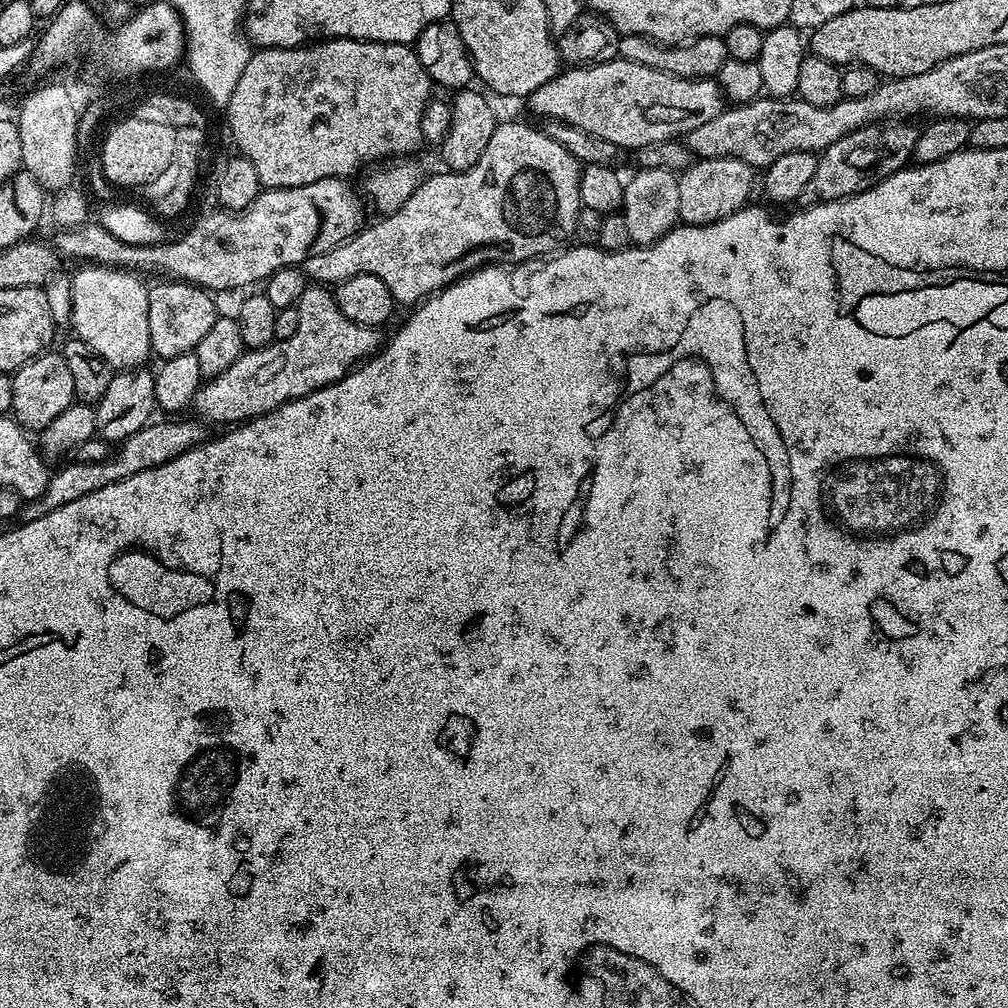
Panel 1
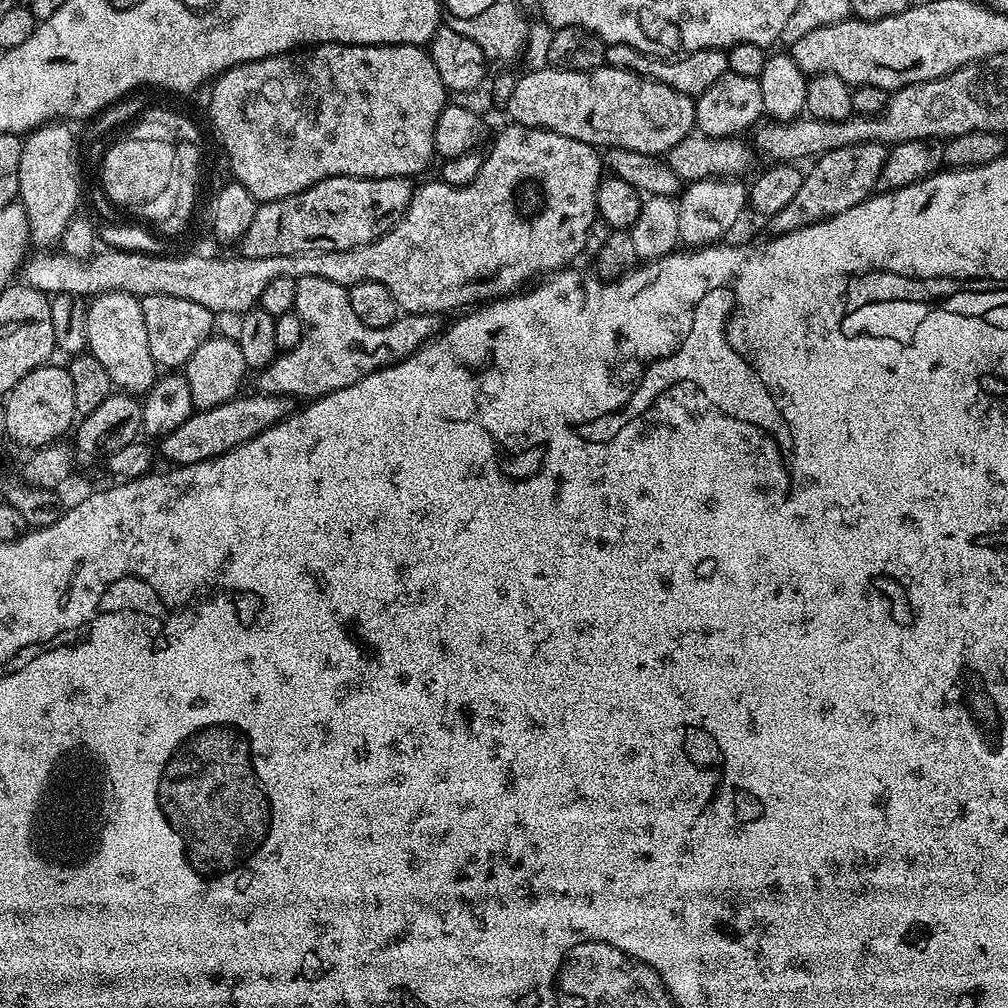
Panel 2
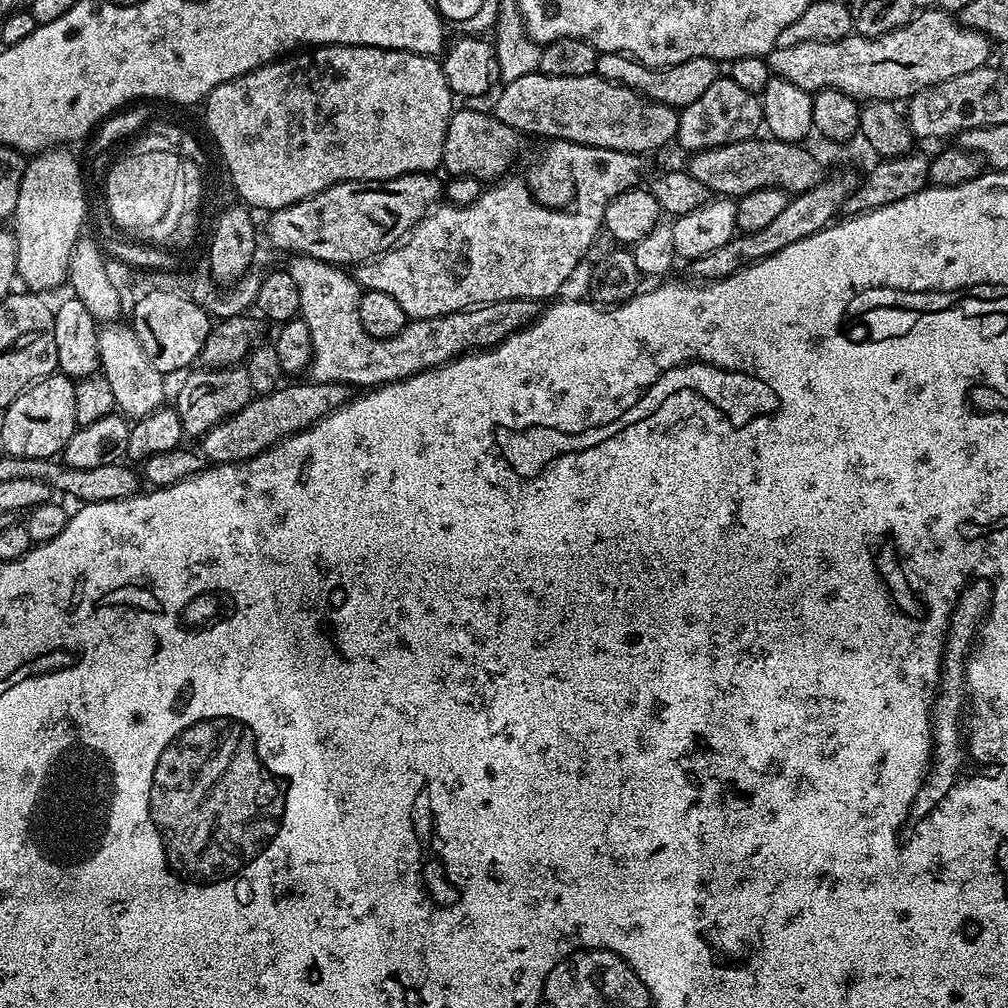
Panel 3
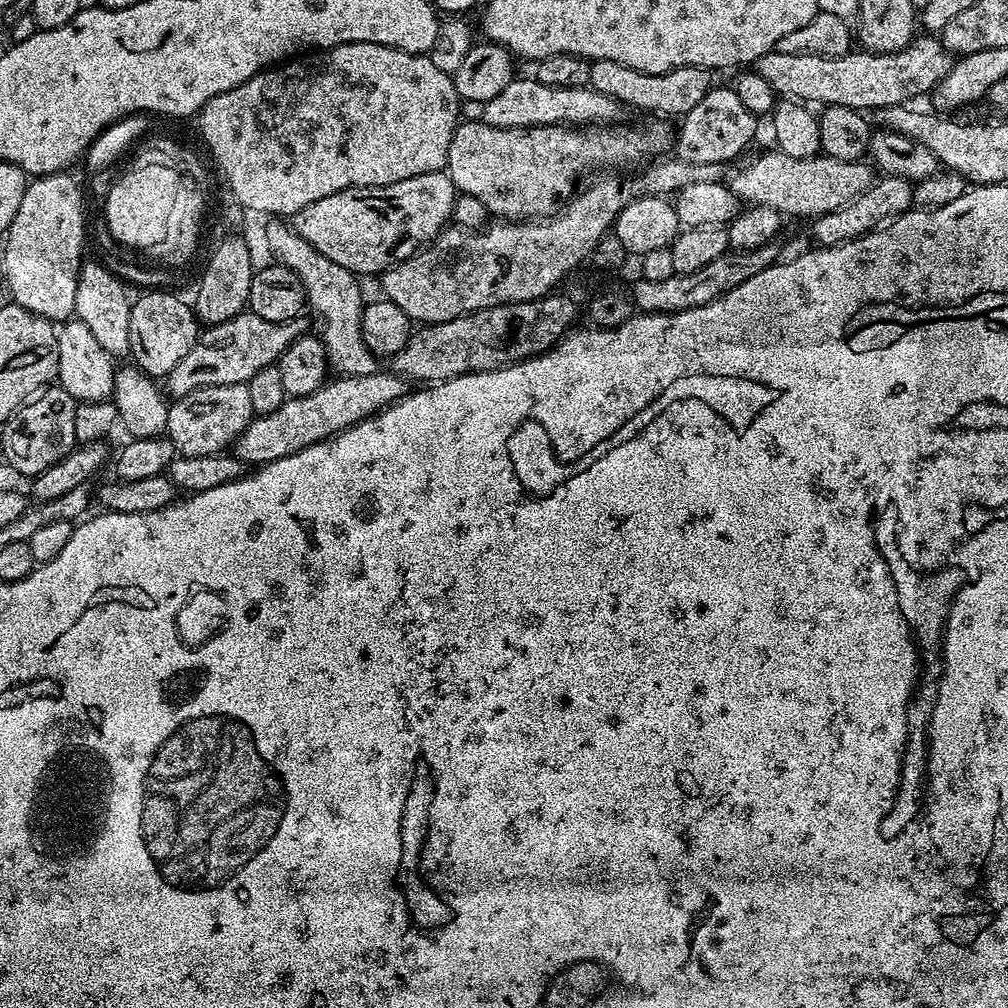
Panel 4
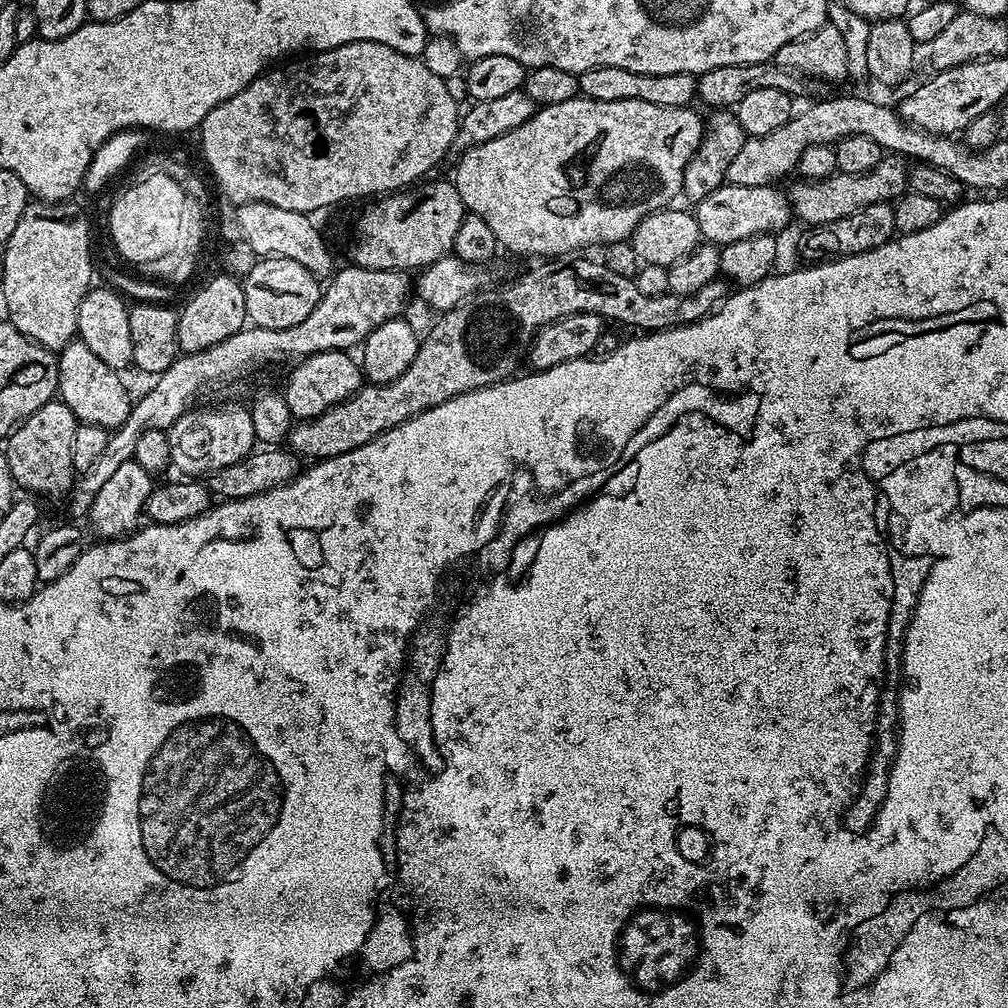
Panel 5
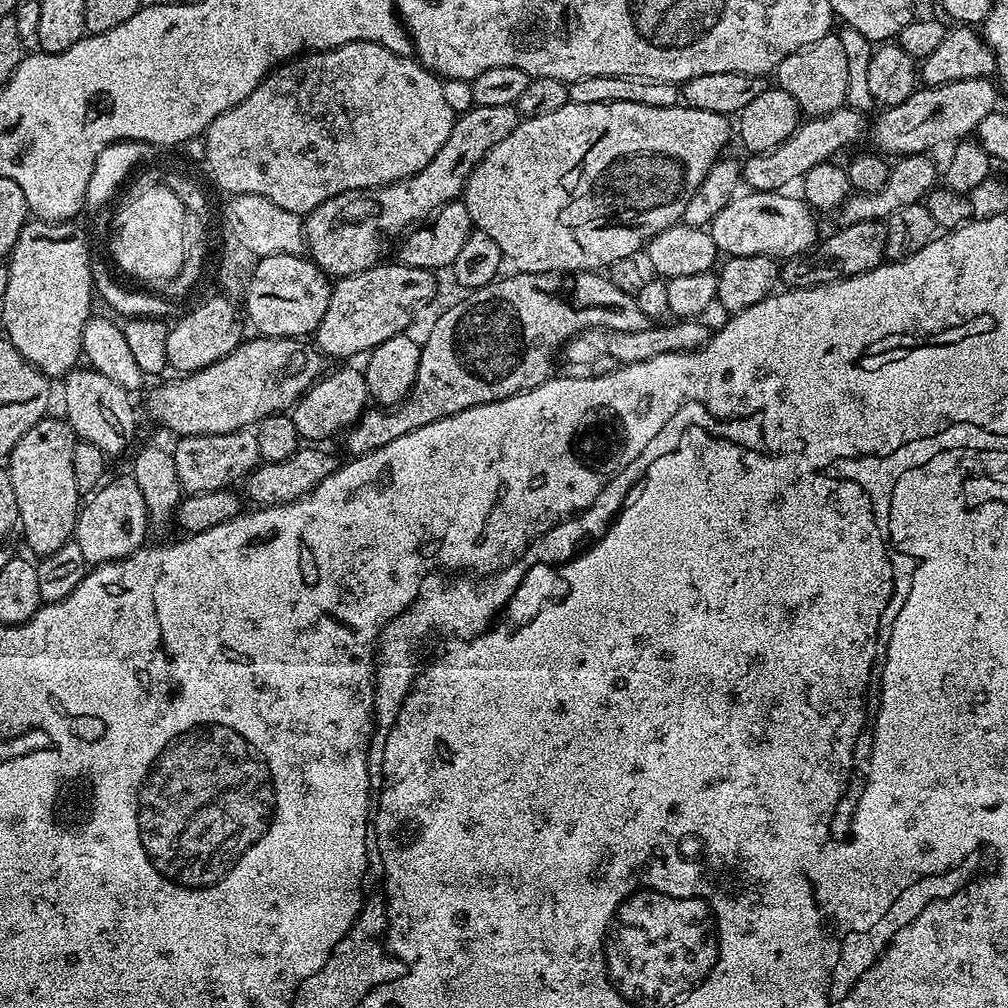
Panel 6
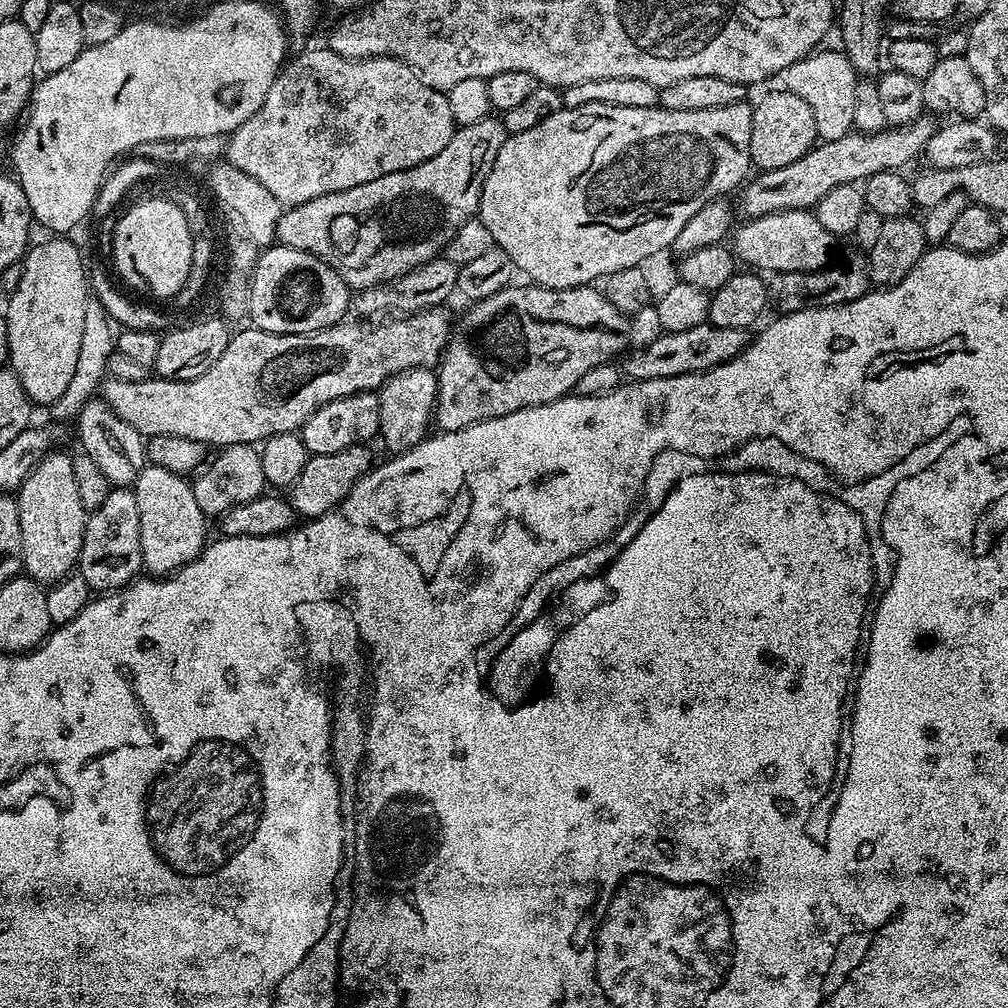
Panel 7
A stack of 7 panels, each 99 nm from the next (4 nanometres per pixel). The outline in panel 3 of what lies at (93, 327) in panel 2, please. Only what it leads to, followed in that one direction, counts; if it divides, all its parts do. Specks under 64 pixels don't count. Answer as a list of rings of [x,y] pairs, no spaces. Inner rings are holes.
[[[108,322],[99,329],[99,333],[99,371],[106,378],[106,382],[110,382],[117,409],[129,421],[135,422],[162,407],[165,403],[165,373],[154,370],[150,358],[146,358],[146,354],[142,354],[142,346],[138,346],[138,338],[132,327],[124,322]]]

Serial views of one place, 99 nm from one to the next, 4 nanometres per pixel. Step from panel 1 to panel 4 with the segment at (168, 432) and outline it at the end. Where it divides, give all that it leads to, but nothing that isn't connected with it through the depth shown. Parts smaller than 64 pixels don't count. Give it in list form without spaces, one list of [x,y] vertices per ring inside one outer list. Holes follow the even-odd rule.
[[[378,370],[374,374],[361,376],[340,374],[335,378],[314,390],[314,394],[285,399],[278,410],[265,416],[256,416],[237,438],[234,445],[235,457],[245,466],[263,466],[278,458],[286,458],[298,450],[306,450],[306,446],[328,440],[347,428],[354,427],[358,422],[375,416],[406,394],[405,377],[391,370]]]

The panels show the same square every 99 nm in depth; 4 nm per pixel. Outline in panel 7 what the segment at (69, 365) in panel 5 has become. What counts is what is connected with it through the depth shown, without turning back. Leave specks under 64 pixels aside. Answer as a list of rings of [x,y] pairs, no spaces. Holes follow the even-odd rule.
[[[93,398],[85,405],[74,420],[76,432],[80,435],[83,455],[94,458],[98,470],[106,474],[109,485],[126,488],[135,485],[138,474],[142,474],[146,463],[146,440],[130,422],[122,422],[118,414],[102,398]]]

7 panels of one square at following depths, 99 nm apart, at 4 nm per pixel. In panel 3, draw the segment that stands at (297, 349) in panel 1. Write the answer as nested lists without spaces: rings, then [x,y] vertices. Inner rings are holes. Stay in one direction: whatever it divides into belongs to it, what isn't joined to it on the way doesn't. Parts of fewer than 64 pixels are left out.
[[[296,254],[291,258],[293,260],[286,264],[286,270],[298,286],[299,315],[306,326],[310,326],[310,373],[311,379],[318,384],[334,382],[349,386],[379,386],[404,380],[415,372],[447,364],[477,345],[486,349],[501,344],[510,334],[528,327],[538,315],[538,304],[534,300],[494,302],[438,318],[409,319],[398,335],[379,340],[362,330],[362,318],[358,318],[362,289],[355,275],[348,273],[347,276],[343,267],[315,260],[313,256]]]

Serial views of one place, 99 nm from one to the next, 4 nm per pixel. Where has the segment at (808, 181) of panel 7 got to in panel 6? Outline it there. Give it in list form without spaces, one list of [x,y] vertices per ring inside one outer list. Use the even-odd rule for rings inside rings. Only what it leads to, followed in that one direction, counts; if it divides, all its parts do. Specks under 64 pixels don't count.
[[[988,78],[920,86],[914,94],[910,94],[910,98],[906,98],[906,102],[893,108],[884,108],[881,116],[871,121],[866,136],[872,139],[871,147],[888,158],[928,154],[933,151],[931,148],[940,148],[948,143],[951,145],[971,137],[982,118],[997,111],[996,96],[997,85]]]

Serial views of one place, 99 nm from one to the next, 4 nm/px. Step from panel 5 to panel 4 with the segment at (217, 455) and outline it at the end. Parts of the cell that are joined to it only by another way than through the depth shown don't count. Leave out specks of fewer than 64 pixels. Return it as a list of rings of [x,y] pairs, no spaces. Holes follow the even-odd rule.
[[[247,384],[206,386],[169,403],[166,435],[180,456],[218,455],[235,445],[253,419]]]

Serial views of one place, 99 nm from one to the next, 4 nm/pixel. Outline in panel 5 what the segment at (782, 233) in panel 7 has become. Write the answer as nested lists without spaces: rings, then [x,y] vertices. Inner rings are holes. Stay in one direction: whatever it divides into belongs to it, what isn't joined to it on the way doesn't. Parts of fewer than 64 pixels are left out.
[[[724,183],[717,192],[707,196],[706,199],[699,201],[695,205],[694,215],[698,222],[698,230],[701,237],[709,244],[723,246],[730,242],[738,242],[742,238],[750,238],[757,236],[763,232],[769,234],[780,234],[780,231],[788,224],[788,219],[793,219],[791,203],[787,199],[784,200],[776,193],[775,187],[763,184],[762,186],[738,186],[737,184]]]

